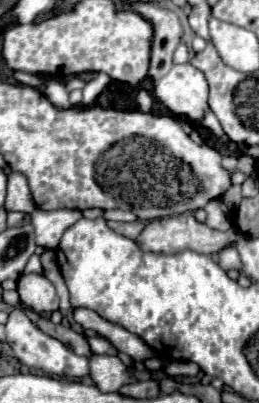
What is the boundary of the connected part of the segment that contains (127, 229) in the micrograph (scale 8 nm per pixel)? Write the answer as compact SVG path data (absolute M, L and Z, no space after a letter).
M108 221L108 227L114 229L116 233L128 237L128 239L136 239L144 227L142 221L134 221L134 223L118 223L118 221Z

